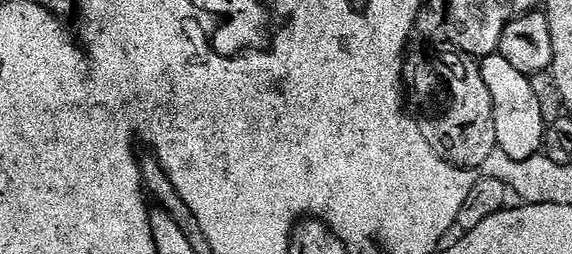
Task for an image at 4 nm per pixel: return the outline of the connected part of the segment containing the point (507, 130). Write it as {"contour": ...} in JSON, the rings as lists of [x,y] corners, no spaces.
{"contour":[[[498,53],[483,56],[479,65],[482,81],[486,81],[486,89],[490,89],[498,150],[506,153],[506,157],[514,157],[514,161],[526,161],[541,154],[546,124],[534,94],[531,78],[518,73],[518,69],[514,69],[514,65],[510,65],[510,61],[506,61],[506,57]]]}

